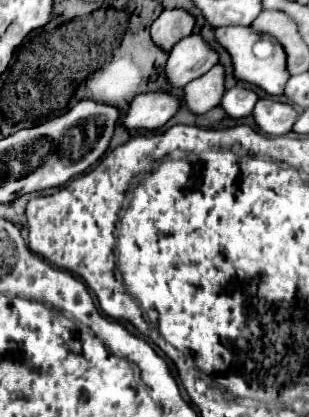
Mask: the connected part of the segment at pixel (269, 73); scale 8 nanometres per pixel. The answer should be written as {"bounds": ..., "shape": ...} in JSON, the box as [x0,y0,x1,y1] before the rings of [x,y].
{"bounds":[216,26,290,96],"shape":[[[226,26],[216,30],[216,38],[230,52],[234,62],[234,76],[238,80],[254,84],[272,96],[284,92],[284,82],[288,82],[290,72],[284,50],[280,44],[276,44],[276,40],[272,40],[272,36],[264,36],[264,32],[252,32],[252,26]]]}

